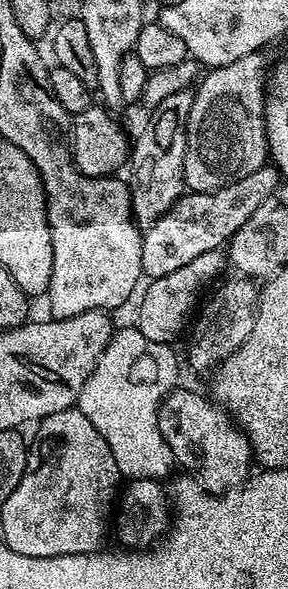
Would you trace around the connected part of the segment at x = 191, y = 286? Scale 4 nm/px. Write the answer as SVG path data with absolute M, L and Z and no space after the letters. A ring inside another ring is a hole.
M222 250L201 253L201 257L193 257L189 265L181 265L181 269L173 273L165 273L165 277L150 280L146 284L148 287L142 288L143 300L139 303L139 320L137 320L139 331L145 333L149 341L174 344L175 338L179 334L180 336L184 334L205 288L214 284L224 274L223 263L225 267L225 255ZM203 286L205 286L204 291Z

